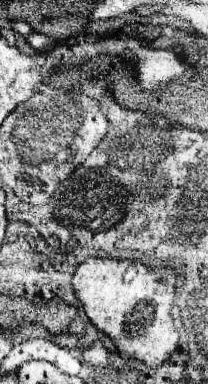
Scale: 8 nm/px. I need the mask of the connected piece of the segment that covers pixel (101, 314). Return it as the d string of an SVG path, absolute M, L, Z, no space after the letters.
M91 258L73 274L73 292L91 324L107 334L123 360L139 360L151 368L171 358L179 334L169 314L177 274L169 268L151 270L131 260Z

